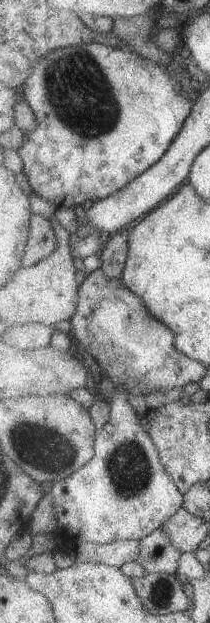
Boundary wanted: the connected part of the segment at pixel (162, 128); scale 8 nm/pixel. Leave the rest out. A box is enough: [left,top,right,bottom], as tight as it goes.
[18,42,193,208]

